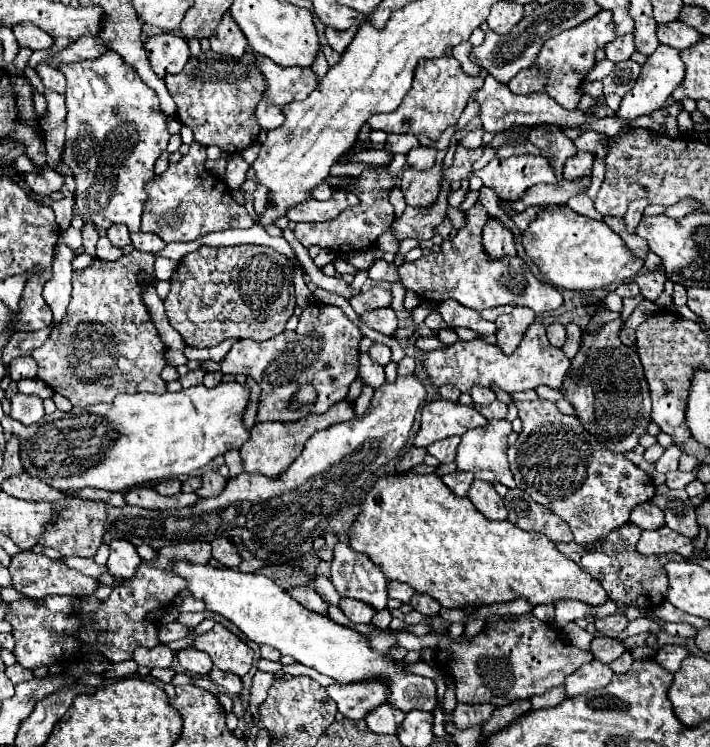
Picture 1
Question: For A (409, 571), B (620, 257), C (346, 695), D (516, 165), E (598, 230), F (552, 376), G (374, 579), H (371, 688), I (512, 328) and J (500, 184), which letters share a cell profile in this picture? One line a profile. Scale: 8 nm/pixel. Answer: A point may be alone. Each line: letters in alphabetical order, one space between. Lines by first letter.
A
B E
C H
D J
F
G
I

